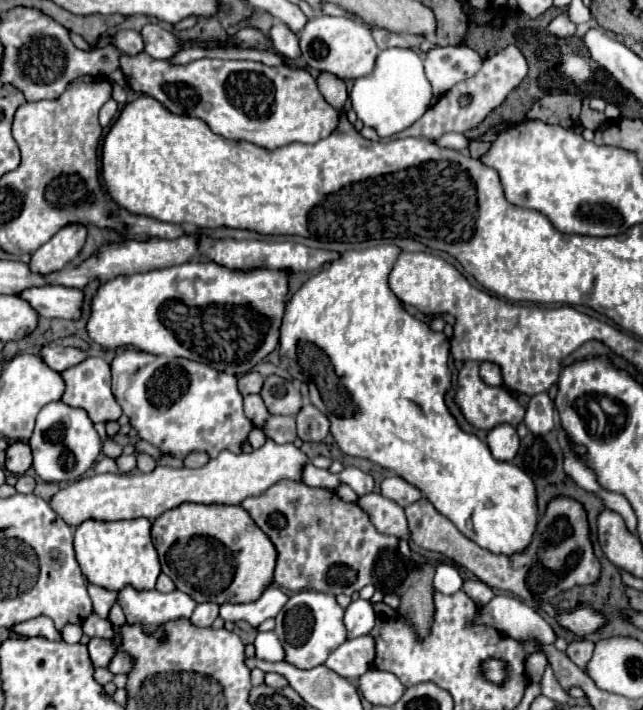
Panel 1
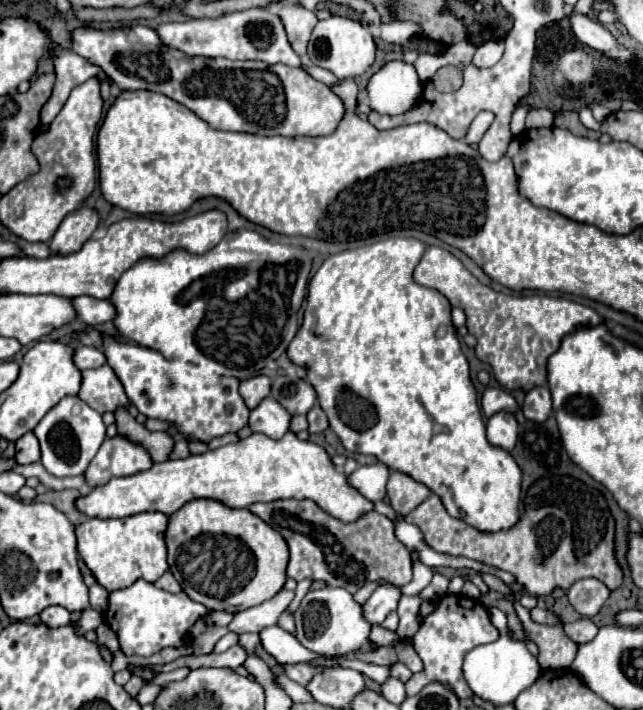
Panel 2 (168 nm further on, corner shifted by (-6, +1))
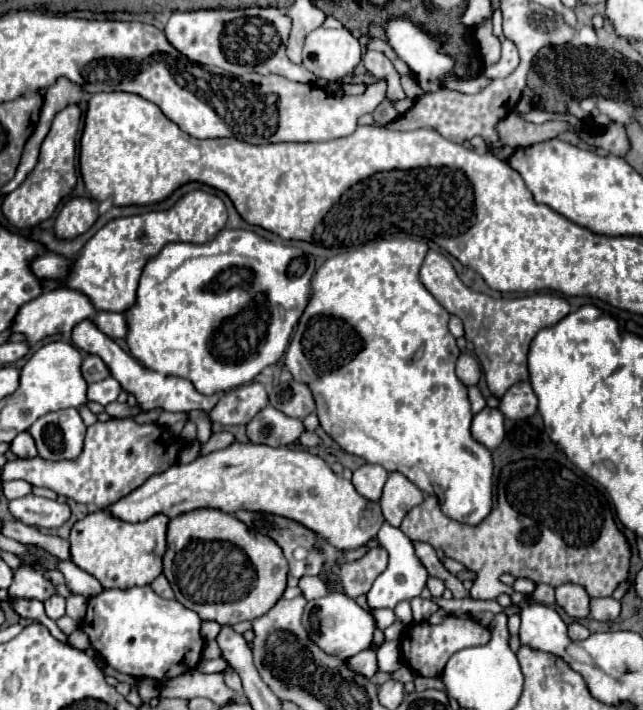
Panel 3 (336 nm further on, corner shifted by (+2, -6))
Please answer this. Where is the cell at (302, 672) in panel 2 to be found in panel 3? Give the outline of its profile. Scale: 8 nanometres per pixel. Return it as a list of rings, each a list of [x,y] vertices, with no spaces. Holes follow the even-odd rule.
[[[365,649],[365,651],[357,653],[357,655],[353,655],[351,659],[347,659],[347,665],[349,665],[353,671],[357,671],[357,673],[361,673],[361,675],[365,675],[365,677],[373,677],[373,675],[379,671],[375,649]]]

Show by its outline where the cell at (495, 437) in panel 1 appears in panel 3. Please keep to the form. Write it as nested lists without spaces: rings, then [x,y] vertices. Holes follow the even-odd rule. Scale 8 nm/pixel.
[[[483,407],[477,415],[473,415],[471,435],[475,441],[485,445],[487,449],[499,447],[505,437],[505,425],[503,425],[501,411],[491,409],[491,407]]]

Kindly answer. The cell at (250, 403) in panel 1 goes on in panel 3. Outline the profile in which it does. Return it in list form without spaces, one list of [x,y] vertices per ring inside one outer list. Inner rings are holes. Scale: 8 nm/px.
[[[265,407],[247,425],[247,437],[253,443],[263,443],[269,447],[289,447],[303,435],[305,427],[301,419],[287,417],[275,407]]]

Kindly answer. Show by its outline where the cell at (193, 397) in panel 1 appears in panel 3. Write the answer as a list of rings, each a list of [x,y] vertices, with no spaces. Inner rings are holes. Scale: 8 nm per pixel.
[[[85,319],[81,323],[77,323],[73,327],[73,335],[71,335],[73,343],[85,351],[85,353],[93,353],[99,355],[111,369],[111,375],[121,383],[121,387],[127,393],[133,393],[137,397],[137,405],[141,405],[145,411],[161,407],[163,411],[191,411],[191,409],[203,409],[203,411],[211,411],[217,403],[217,395],[213,397],[205,397],[205,395],[197,395],[197,391],[193,391],[193,385],[187,379],[177,379],[177,377],[165,377],[157,371],[149,371],[145,369],[137,359],[133,359],[131,355],[127,355],[111,337],[107,337],[103,331],[99,331],[99,327],[91,321]]]

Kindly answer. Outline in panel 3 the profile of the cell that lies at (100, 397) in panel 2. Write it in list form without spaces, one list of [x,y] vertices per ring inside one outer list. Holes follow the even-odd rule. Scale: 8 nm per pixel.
[[[109,377],[109,379],[103,379],[103,381],[97,381],[97,383],[91,383],[89,389],[87,389],[87,401],[97,401],[101,405],[107,405],[111,401],[115,401],[121,393],[121,385],[115,377]]]

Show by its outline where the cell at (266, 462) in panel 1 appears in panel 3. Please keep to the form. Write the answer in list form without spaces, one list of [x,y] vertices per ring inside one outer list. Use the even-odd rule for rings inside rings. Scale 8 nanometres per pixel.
[[[233,443],[227,449],[197,457],[187,465],[177,463],[169,471],[147,479],[137,491],[129,493],[125,499],[109,505],[107,511],[123,521],[137,523],[147,521],[157,513],[173,519],[181,513],[203,507],[221,509],[225,513],[245,509],[287,517],[305,525],[339,551],[355,551],[363,547],[377,537],[377,531],[383,523],[379,503],[361,497],[355,491],[353,483],[343,479],[341,475],[335,475],[321,457],[301,449],[275,449],[269,445],[253,443]]]

